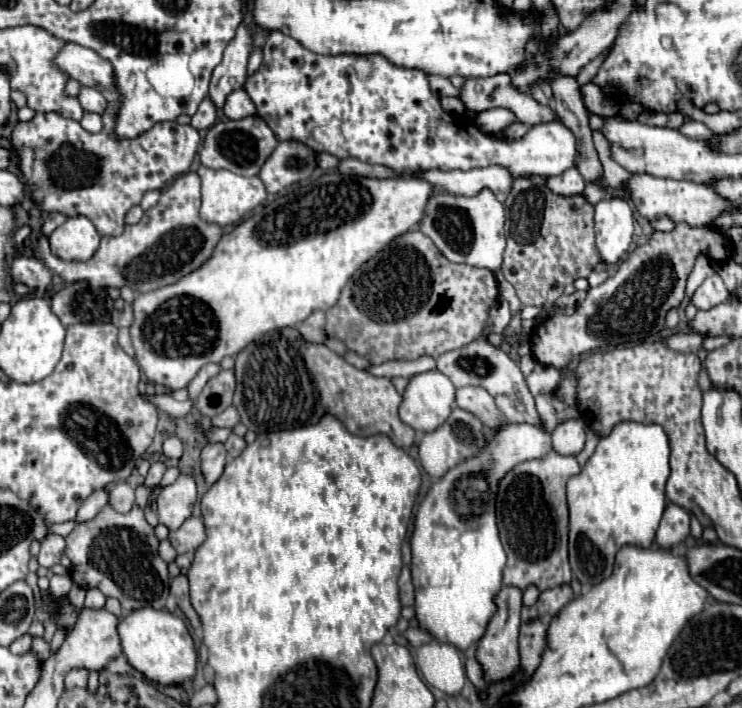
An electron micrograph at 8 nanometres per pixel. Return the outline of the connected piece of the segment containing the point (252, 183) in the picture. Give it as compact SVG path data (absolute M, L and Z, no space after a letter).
M199 166L197 174L201 176L201 190L203 190L201 218L205 222L213 222L219 226L239 224L255 206L259 206L267 198L267 190L257 176L243 178L229 170L211 170L205 166Z

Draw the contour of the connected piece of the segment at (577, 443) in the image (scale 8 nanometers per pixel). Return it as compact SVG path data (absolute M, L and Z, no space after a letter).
M567 420L553 432L553 450L557 454L579 454L585 446L585 422L583 420Z

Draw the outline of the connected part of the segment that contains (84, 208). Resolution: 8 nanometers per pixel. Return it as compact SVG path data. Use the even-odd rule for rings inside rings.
M67 42L65 48L57 54L55 64L67 72L71 78L79 80L81 86L93 86L95 90L99 90L107 100L107 108L101 114L103 118L103 130L97 134L85 132L81 126L63 126L63 130L67 130L67 134L11 134L11 146L17 158L17 170L23 178L23 182L29 186L31 192L31 200L33 204L43 210L43 212L59 212L65 216L87 216L97 232L101 236L115 236L123 232L125 226L125 214L131 206L139 204L143 194L149 190L157 190L157 188L167 188L177 176L189 172L199 144L201 144L201 136L193 126L181 126L179 122L163 122L153 126L151 130L143 132L137 138L119 138L115 134L115 124L117 124L117 114L121 108L121 100L119 100L119 90L115 84L115 70L111 66L109 60L101 58L95 50L77 46Z

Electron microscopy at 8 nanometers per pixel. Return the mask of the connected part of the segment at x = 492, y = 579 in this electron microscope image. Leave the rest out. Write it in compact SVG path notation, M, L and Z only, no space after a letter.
M507 424L503 430L495 432L489 444L485 446L479 458L471 458L455 468L451 468L437 484L433 484L419 504L415 516L415 530L411 536L411 574L415 586L415 616L427 634L431 634L439 642L447 642L457 646L459 650L467 650L471 644L479 642L487 630L489 620L497 612L495 596L501 590L501 572L505 566L505 550L499 542L497 520L495 520L495 494L497 484L511 466L541 458L551 450L551 434L537 426L527 424Z

